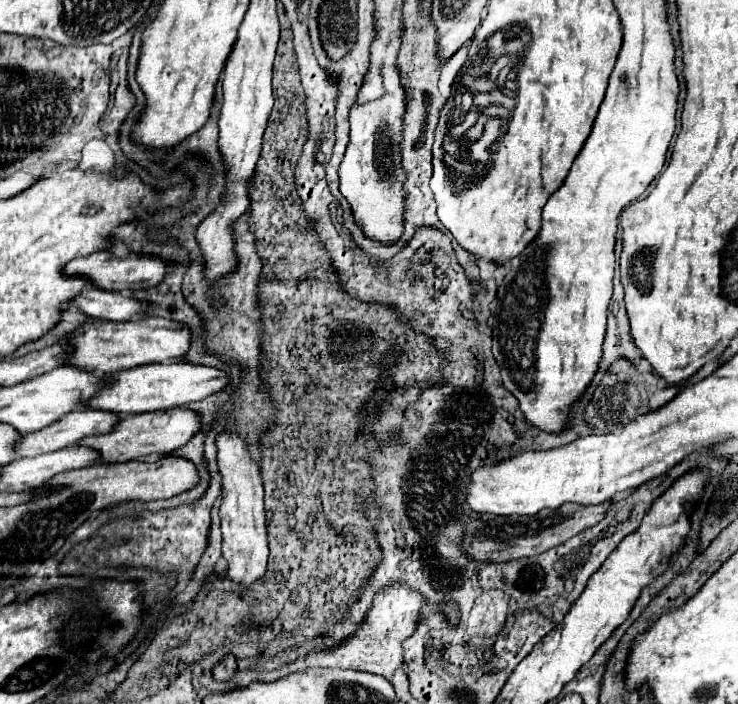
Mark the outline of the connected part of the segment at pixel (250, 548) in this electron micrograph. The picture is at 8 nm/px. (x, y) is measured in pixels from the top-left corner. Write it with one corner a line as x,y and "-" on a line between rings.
218,434
218,466
222,474
222,506
220,506
220,520
222,520
222,556
228,562
228,578
236,584
250,586
254,580
260,580
266,574
268,566
268,528
264,516
264,490
258,466
252,462
250,454
246,452
246,444
236,434

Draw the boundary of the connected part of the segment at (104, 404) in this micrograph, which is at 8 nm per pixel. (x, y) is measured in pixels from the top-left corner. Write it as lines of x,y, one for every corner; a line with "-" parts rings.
174,360
166,364
144,364
126,372
114,374
114,384
90,400
92,408
104,408
110,412
154,412
176,406
186,406
206,396
222,392
230,386
230,374
214,366
196,366
186,360

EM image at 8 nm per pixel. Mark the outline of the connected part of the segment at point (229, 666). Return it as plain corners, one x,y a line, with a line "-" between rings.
226,656
222,662
218,662
216,666
214,666
214,678
218,680
218,682
226,682
226,680
230,680
232,676
234,676
234,672
236,672
236,658
234,656

